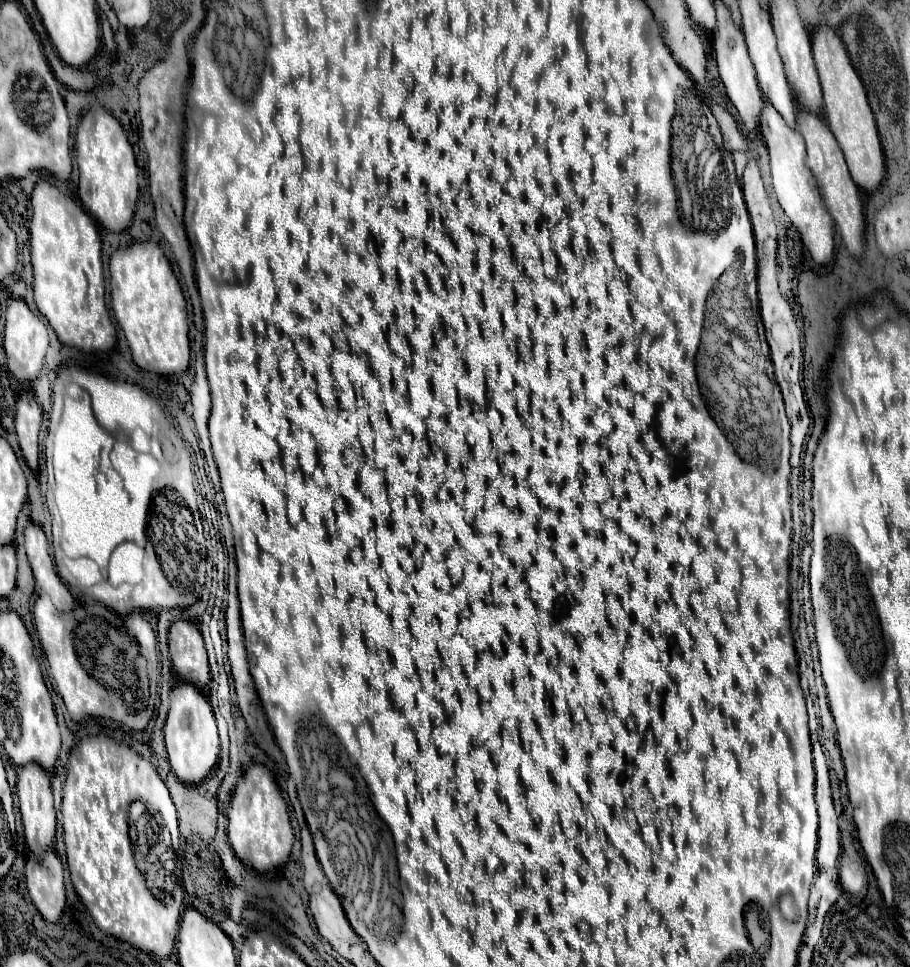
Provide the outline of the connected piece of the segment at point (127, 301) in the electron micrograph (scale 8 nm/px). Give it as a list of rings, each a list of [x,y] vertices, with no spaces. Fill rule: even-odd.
[[[134,243],[110,257],[112,311],[122,327],[134,363],[156,375],[178,375],[190,365],[188,311],[182,287],[158,243]]]

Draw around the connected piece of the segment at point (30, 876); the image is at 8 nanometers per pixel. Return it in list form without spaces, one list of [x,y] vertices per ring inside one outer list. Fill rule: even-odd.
[[[48,851],[42,863],[36,863],[32,857],[26,861],[26,885],[30,899],[44,921],[58,923],[66,907],[66,889],[62,863],[54,851]]]

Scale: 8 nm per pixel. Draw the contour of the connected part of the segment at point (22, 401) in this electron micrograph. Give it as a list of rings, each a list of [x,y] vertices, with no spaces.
[[[28,391],[16,403],[16,435],[24,459],[34,473],[38,471],[40,425],[42,425],[42,409],[34,399],[34,395]]]

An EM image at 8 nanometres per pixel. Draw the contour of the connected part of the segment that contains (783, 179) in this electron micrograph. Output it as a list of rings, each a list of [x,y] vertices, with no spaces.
[[[764,101],[764,141],[770,153],[770,167],[772,167],[772,181],[774,191],[778,197],[780,207],[798,229],[804,247],[810,251],[814,263],[828,265],[834,255],[834,223],[830,213],[824,209],[820,201],[820,193],[816,189],[816,179],[812,171],[806,167],[806,145],[804,137],[796,129],[788,129],[784,119]]]

